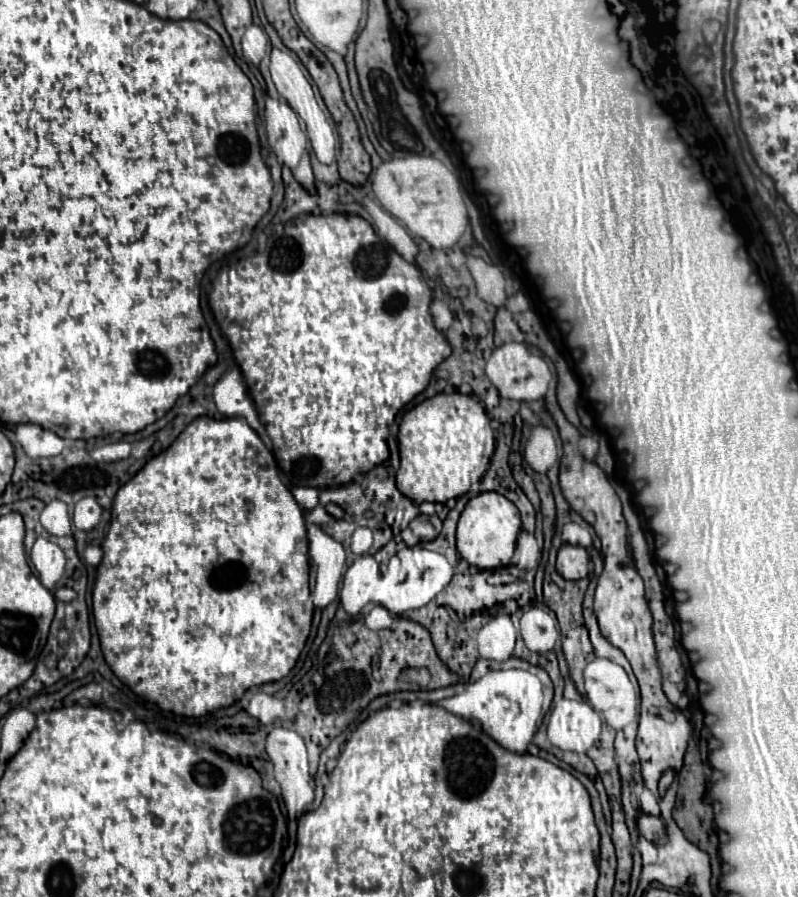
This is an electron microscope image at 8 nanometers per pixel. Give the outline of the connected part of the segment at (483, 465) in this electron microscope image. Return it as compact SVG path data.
M439 393L403 415L399 425L401 467L397 471L397 487L415 505L425 501L447 503L465 495L485 475L493 451L493 429L479 399L463 393Z

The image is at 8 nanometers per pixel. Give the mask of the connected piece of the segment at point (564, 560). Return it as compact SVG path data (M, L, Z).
M563 545L557 555L557 573L569 581L587 577L589 573L589 553L583 547Z

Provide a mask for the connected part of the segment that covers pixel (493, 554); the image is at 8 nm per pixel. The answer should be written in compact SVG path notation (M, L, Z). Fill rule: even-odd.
M495 491L479 493L465 505L465 511L461 513L457 525L457 551L469 565L475 565L479 569L507 567L511 563L519 531L521 531L519 511L507 497Z

